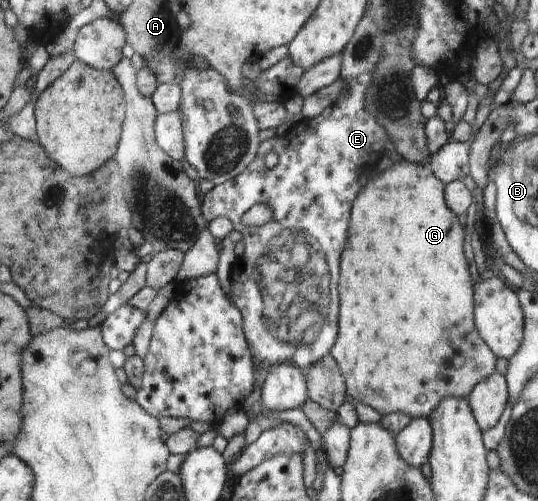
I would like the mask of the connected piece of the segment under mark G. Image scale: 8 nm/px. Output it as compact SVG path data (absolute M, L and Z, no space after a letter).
M397 157L394 165L378 174L372 182L369 182L359 192L357 199L352 205L350 226L348 229L348 240L343 250L340 261L340 282L338 292L340 297L338 315L338 337L336 344L332 347L333 359L340 364L341 375L348 386L348 394L361 404L369 405L380 415L391 413L403 413L411 419L429 418L431 412L437 408L439 402L448 397L457 399L469 398L469 394L480 383L482 379L488 378L496 373L496 357L489 346L479 336L473 320L473 288L471 288L471 274L463 250L463 226L459 224L457 216L448 207L445 198L445 185L442 180L429 168L429 162L423 165L409 163Z

